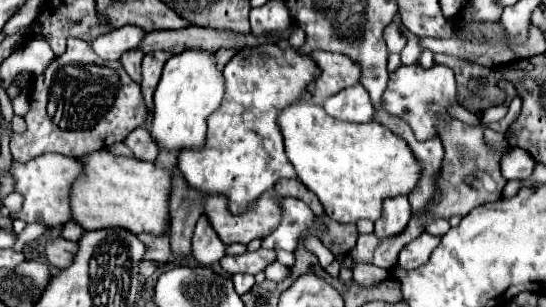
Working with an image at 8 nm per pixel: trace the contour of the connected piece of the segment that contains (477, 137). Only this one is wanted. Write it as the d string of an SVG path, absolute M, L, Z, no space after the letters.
M515 97L509 103L507 115L497 123L481 124L481 127L469 127L457 119L449 123L449 127L441 133L441 141L445 147L445 163L443 163L443 175L439 179L439 187L441 187L439 195L437 195L435 203L431 203L431 207L429 207L429 213L433 217L443 217L443 219L449 219L453 215L465 217L475 207L501 199L501 193L503 193L507 179L501 175L499 163L501 163L503 153L507 153L507 149L491 151L491 147L485 143L484 130L493 128L495 131L505 133L507 127L513 123L513 119L517 119L521 108L522 100Z

